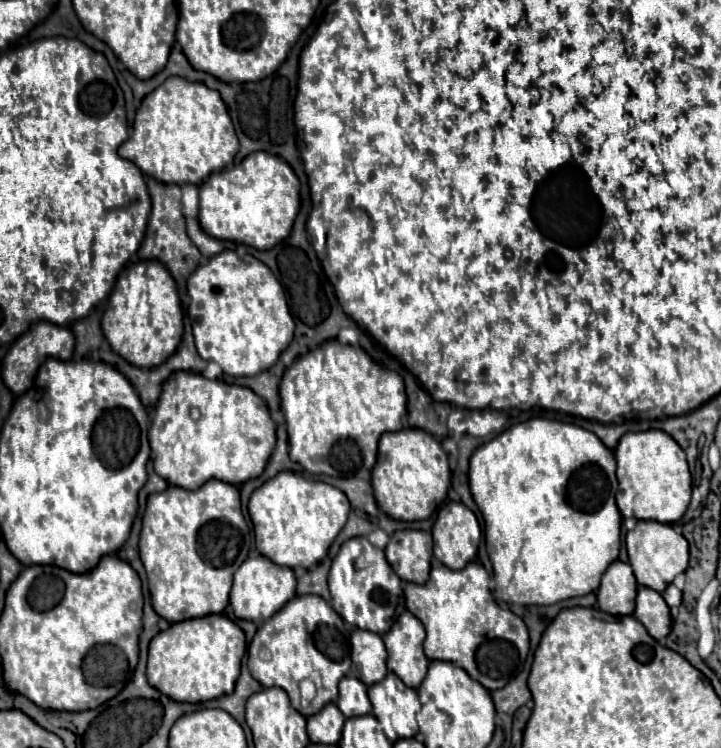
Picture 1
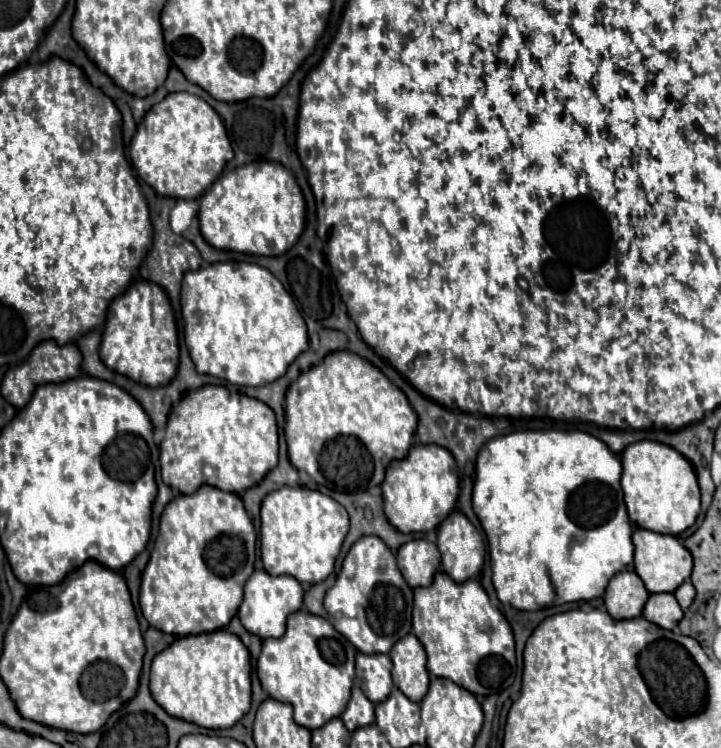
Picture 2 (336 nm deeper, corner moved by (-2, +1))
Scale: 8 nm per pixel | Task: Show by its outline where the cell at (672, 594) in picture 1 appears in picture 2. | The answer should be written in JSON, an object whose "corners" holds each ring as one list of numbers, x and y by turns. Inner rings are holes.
{"corners":[[684,581,684,583,674,591,674,597,676,597,678,603,682,605,682,609,690,607,690,603,694,601,694,595,696,595,696,591,694,591,694,585,692,585,690,581]]}

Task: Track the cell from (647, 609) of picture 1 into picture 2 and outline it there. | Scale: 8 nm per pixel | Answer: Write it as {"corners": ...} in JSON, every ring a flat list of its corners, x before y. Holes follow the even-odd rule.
{"corners":[[654,593,644,607,644,617,662,629,674,629,682,615,684,613,672,593]]}

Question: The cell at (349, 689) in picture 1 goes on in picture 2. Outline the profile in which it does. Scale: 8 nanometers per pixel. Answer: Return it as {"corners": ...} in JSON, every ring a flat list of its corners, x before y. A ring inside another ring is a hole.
{"corners":[[360,687,352,689,352,697,348,701,346,711,342,713,342,721,348,731,374,723,374,703,360,691]]}

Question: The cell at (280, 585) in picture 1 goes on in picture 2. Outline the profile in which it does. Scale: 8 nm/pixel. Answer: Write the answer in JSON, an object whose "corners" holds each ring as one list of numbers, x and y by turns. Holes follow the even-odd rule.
{"corners":[[254,571,244,585,244,601,238,609,238,617,246,631,258,635,260,639,266,637,282,637,286,629,288,613,296,613,302,609,302,587,294,577,272,577,266,571]]}

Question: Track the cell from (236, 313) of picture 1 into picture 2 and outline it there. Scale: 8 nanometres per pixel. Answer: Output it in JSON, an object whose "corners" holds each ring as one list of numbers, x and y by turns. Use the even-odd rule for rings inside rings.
{"corners":[[214,263,206,269,186,273,182,281,182,317,184,341,196,371,226,379,232,385,262,387,274,383,308,349,308,329,294,299,266,267,254,263]]}

